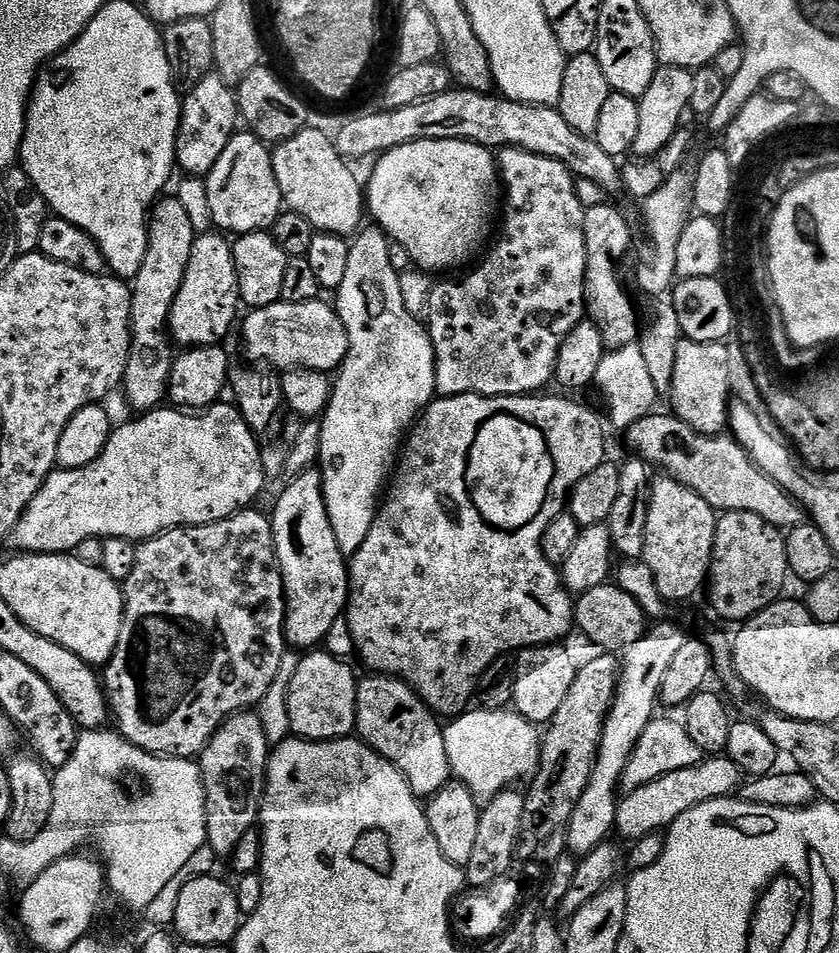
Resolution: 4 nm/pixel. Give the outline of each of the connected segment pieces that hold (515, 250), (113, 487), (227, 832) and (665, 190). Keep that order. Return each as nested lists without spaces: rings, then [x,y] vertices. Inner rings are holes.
[[[505,148],[499,153],[498,167],[500,170],[500,183],[502,185],[502,220],[504,216],[504,225],[499,225],[498,236],[500,232],[500,241],[493,246],[488,252],[488,257],[481,262],[480,268],[473,270],[469,276],[464,276],[461,280],[444,280],[441,282],[433,283],[432,292],[428,295],[428,307],[426,309],[426,327],[428,329],[428,336],[432,340],[434,346],[434,354],[436,355],[436,391],[440,396],[461,396],[462,394],[478,394],[479,396],[526,396],[529,394],[539,393],[549,383],[553,383],[556,375],[556,363],[558,362],[558,354],[562,350],[562,344],[570,330],[574,330],[574,326],[579,324],[586,316],[586,305],[584,303],[584,283],[586,282],[586,234],[584,233],[584,207],[582,202],[579,201],[578,194],[576,193],[577,177],[573,176],[572,171],[569,170],[562,162],[558,162],[554,158],[546,158],[542,154],[530,154],[521,148]]]
[[[217,402],[195,414],[161,406],[137,415],[132,418],[136,420],[121,428],[113,427],[102,454],[90,466],[53,470],[49,474],[12,531],[13,549],[24,554],[68,554],[95,536],[143,542],[172,528],[213,524],[251,509],[266,481],[261,441],[246,426],[240,411],[224,403]]]
[[[252,710],[229,716],[200,753],[198,763],[206,798],[207,845],[216,852],[217,857],[231,857],[242,842],[242,836],[257,827],[260,808],[264,805],[269,755],[266,730],[262,730],[259,715]]]
[[[686,159],[678,169],[673,170],[660,188],[642,202],[646,230],[652,244],[650,258],[636,270],[639,288],[650,298],[665,297],[676,280],[677,252],[679,239],[694,215],[694,185],[697,182],[697,161]]]

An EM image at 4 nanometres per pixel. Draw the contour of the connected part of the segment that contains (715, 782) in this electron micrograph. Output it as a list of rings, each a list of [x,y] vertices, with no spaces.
[[[716,754],[701,759],[699,764],[686,766],[686,770],[674,770],[650,782],[645,788],[635,789],[625,800],[623,797],[616,805],[615,831],[621,832],[628,842],[641,840],[643,836],[657,835],[661,830],[671,828],[673,822],[686,814],[686,810],[694,810],[694,806],[702,806],[702,802],[731,797],[741,784],[740,767],[729,760],[727,755]]]

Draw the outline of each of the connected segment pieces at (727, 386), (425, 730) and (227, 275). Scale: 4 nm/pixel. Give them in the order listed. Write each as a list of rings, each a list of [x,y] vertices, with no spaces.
[[[681,340],[678,346],[678,362],[674,364],[674,382],[670,399],[671,411],[686,426],[703,436],[721,435],[729,427],[728,391],[732,388],[732,356],[724,342],[694,342]]]
[[[379,674],[365,677],[356,686],[355,735],[403,774],[416,797],[436,796],[453,779],[441,721],[406,681]]]
[[[212,230],[197,235],[190,254],[190,266],[186,266],[182,290],[178,290],[178,298],[174,298],[174,306],[170,310],[168,330],[172,333],[173,341],[184,350],[219,345],[224,342],[220,340],[227,338],[236,320],[236,311],[241,311],[241,308],[238,270],[234,266],[229,237]]]

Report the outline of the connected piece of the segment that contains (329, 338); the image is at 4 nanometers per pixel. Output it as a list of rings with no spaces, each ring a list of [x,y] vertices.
[[[323,299],[301,304],[281,302],[249,311],[244,320],[244,348],[252,359],[249,361],[279,370],[309,368],[331,373],[339,369],[348,356],[346,326],[338,318],[335,307],[324,303]]]

